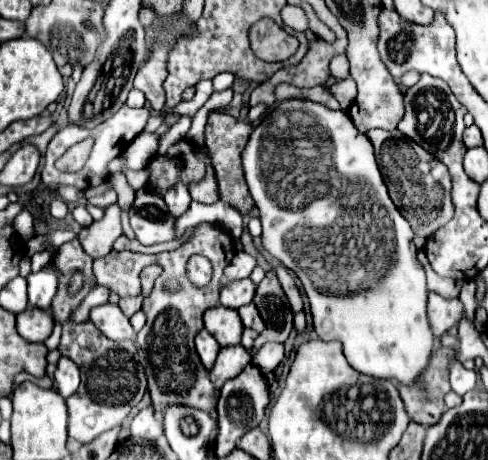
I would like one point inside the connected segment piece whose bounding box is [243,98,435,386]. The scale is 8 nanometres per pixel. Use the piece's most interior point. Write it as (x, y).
(352, 250)

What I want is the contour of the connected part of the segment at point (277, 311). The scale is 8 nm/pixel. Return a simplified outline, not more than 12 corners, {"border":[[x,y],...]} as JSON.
{"border":[[275,272],[265,274],[253,302],[267,326],[257,338],[285,342],[293,312]]}

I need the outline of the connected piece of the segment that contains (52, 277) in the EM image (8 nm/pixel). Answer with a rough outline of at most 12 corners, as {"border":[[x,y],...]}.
{"border":[[51,268],[27,276],[29,304],[49,310],[57,292]]}

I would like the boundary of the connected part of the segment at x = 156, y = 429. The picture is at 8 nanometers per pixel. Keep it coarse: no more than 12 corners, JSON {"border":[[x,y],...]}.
{"border":[[149,406],[131,422],[131,436],[157,440],[163,434]]}

